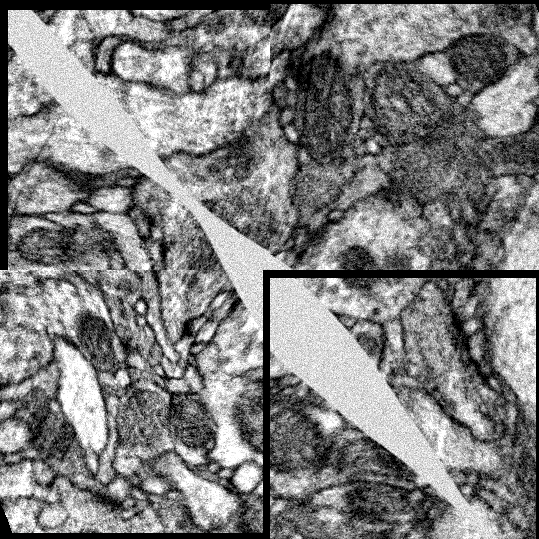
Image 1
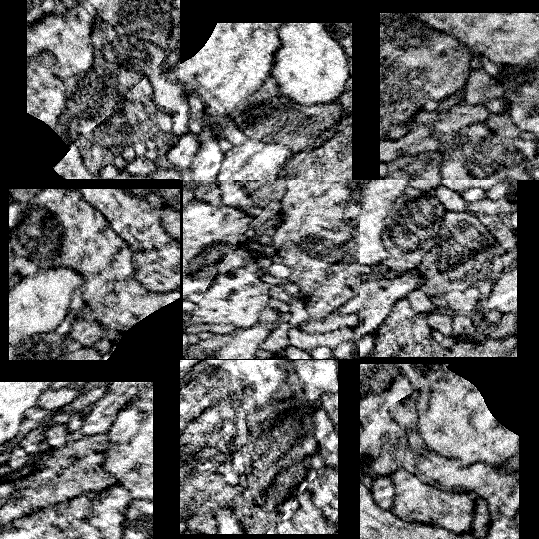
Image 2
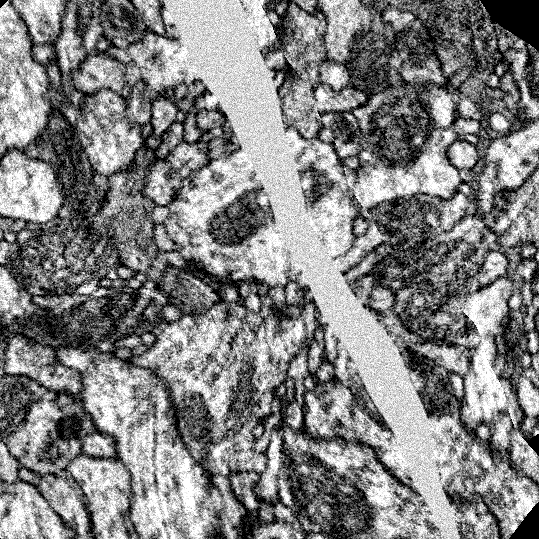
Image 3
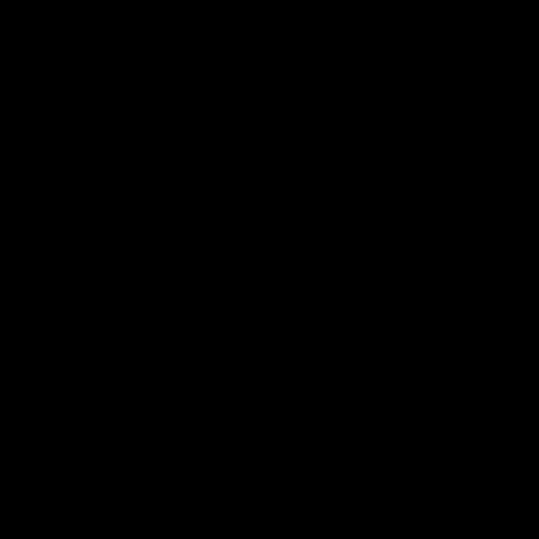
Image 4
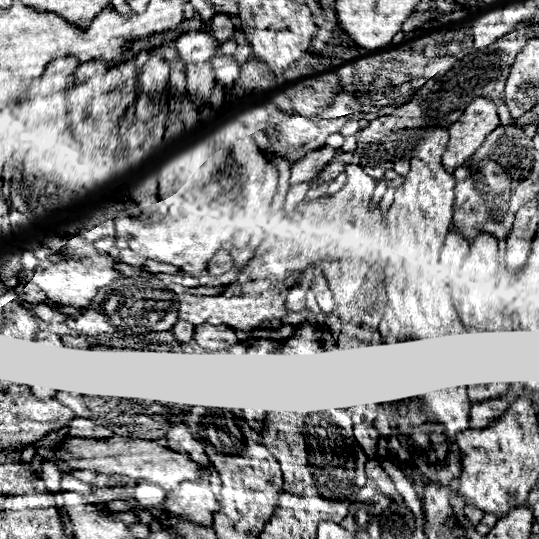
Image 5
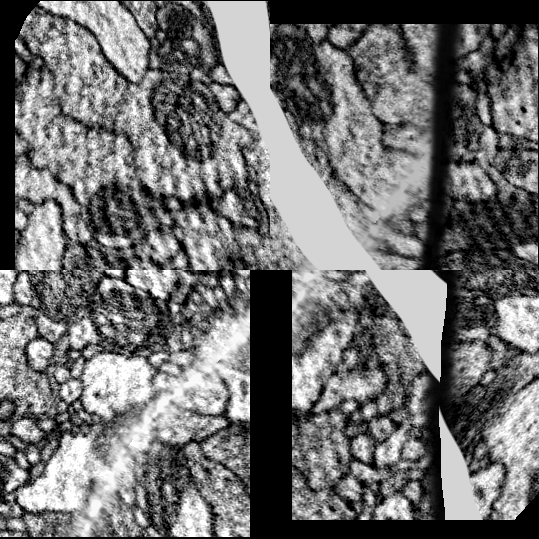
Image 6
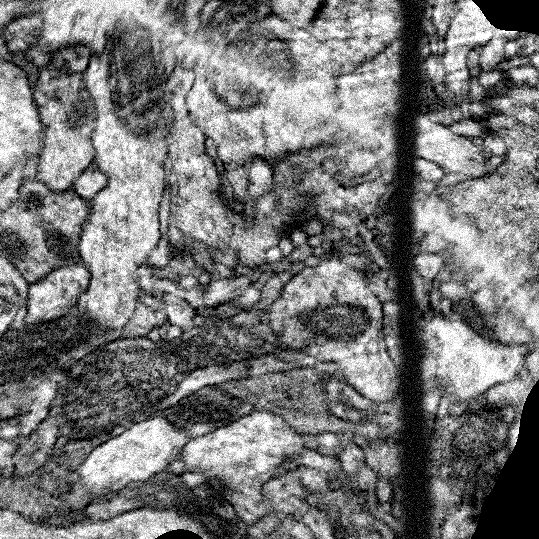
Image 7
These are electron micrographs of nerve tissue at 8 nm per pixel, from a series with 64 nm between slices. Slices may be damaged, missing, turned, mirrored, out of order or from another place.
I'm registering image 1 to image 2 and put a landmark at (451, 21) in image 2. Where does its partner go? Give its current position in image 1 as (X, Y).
(182, 143)

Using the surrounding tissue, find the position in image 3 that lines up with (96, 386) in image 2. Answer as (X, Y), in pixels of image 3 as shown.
(148, 158)

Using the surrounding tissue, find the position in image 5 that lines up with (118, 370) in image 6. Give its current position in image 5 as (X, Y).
(77, 281)

